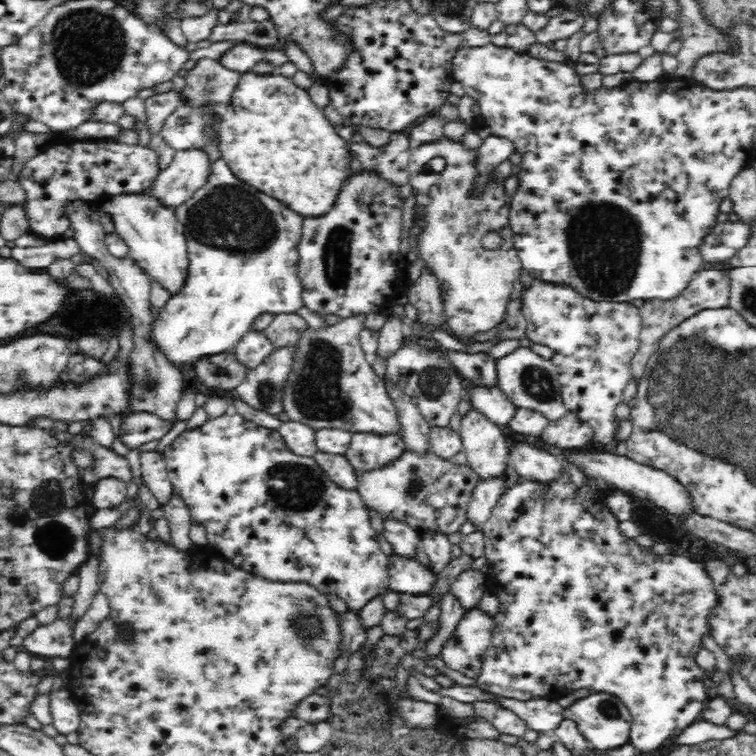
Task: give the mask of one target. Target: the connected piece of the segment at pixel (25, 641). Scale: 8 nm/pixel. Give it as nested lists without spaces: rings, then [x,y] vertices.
[[[67,618],[53,620],[46,626],[38,626],[22,639],[22,648],[31,656],[42,658],[66,658],[77,645]]]

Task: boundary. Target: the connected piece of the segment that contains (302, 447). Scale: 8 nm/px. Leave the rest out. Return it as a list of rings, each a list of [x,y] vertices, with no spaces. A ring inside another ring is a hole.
[[[290,418],[279,426],[278,431],[282,433],[288,447],[298,454],[313,456],[318,450],[316,429],[310,423]]]

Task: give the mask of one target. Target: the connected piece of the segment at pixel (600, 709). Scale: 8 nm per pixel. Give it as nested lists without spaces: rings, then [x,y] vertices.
[[[593,691],[584,698],[576,699],[564,712],[566,718],[572,718],[578,725],[584,737],[589,740],[589,745],[601,750],[618,748],[628,743],[629,732],[632,727],[633,717],[622,697],[610,691]]]

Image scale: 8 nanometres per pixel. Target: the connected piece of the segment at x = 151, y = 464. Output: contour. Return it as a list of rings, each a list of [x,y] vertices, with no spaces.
[[[155,451],[140,453],[141,478],[145,491],[156,496],[164,504],[172,494],[173,484],[168,476],[166,461],[162,454]]]

